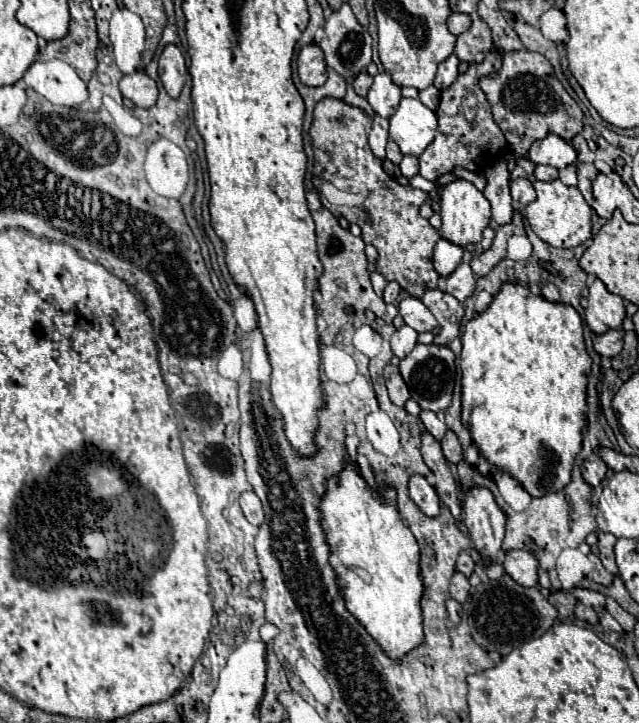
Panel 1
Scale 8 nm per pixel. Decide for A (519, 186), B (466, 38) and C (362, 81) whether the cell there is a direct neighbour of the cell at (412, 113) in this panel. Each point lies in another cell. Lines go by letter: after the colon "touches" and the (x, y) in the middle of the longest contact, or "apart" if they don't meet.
A: apart
B: apart
C: apart

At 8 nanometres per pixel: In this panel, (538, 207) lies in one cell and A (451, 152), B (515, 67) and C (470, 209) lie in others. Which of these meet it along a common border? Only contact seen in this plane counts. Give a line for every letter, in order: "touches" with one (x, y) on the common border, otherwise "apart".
A: apart
B: apart
C: apart

